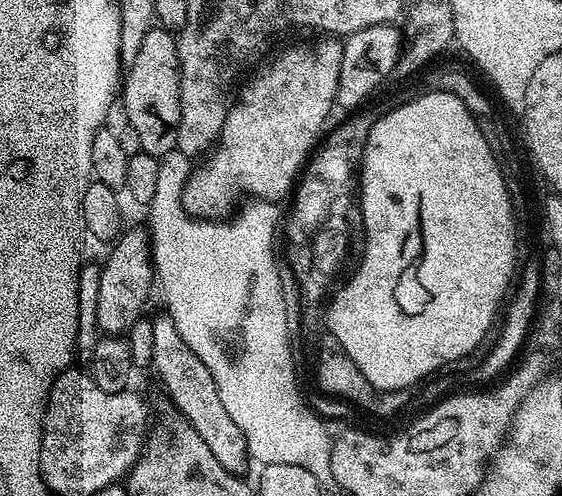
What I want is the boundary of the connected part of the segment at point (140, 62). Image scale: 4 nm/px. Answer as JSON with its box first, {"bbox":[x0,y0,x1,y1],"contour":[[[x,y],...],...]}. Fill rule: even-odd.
{"bbox":[120,26,180,158],"contour":[[[153,26],[144,35],[136,58],[125,69],[120,84],[120,108],[136,130],[143,152],[165,158],[175,151],[176,130],[180,126],[180,78],[178,42],[175,33]]]}

